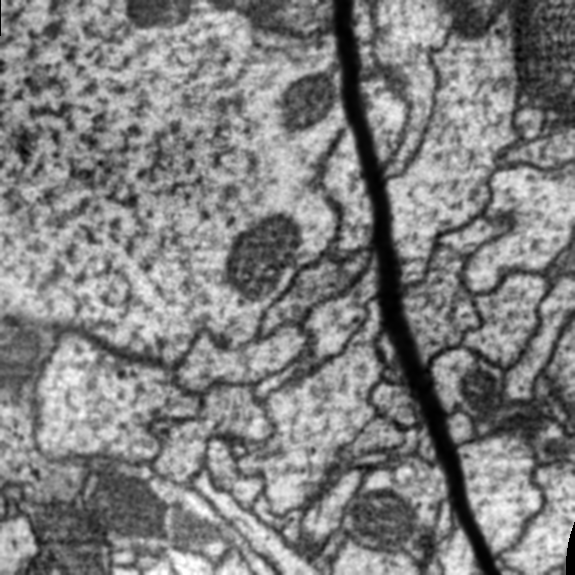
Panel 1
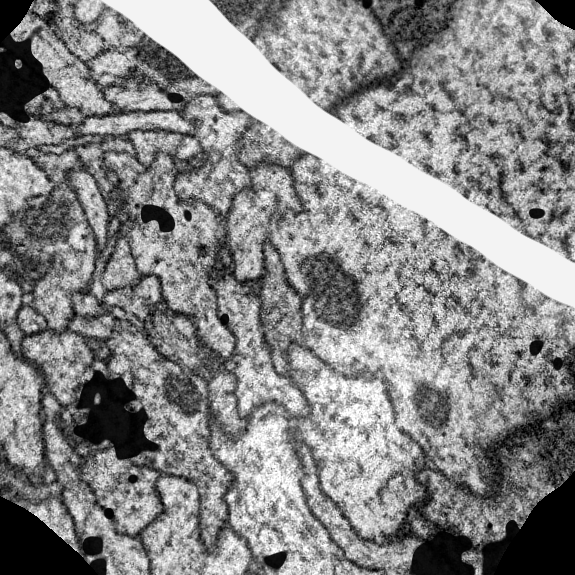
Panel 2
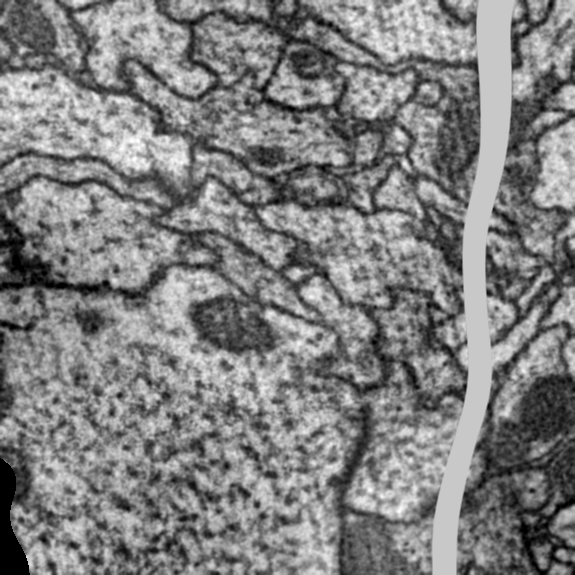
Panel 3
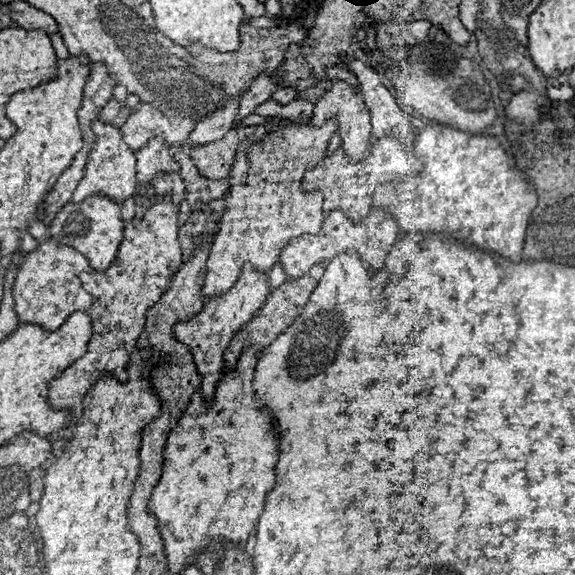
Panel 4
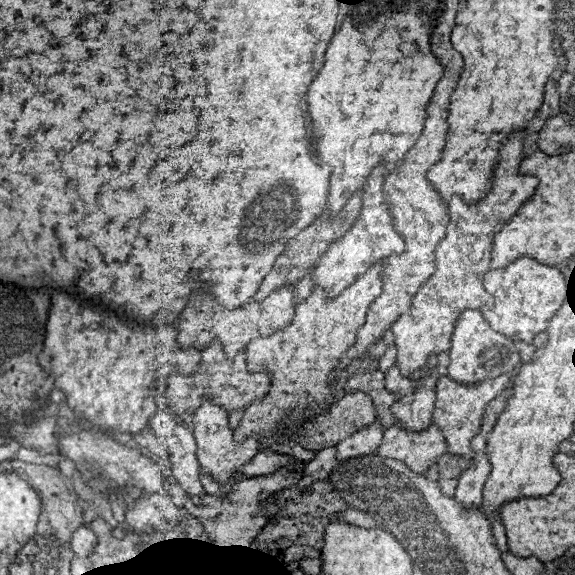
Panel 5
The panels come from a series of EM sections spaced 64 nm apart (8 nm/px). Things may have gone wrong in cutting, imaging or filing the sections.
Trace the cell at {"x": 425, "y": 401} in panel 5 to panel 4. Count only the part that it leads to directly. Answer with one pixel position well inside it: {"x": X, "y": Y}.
{"x": 155, "y": 158}

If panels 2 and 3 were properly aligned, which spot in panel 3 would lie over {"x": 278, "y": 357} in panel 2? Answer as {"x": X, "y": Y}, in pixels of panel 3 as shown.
{"x": 230, "y": 242}

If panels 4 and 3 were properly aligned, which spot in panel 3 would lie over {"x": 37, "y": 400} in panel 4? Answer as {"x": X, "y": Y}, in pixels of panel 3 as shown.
{"x": 117, "y": 49}

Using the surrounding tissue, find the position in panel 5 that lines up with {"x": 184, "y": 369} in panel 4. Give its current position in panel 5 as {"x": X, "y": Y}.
{"x": 395, "y": 212}

